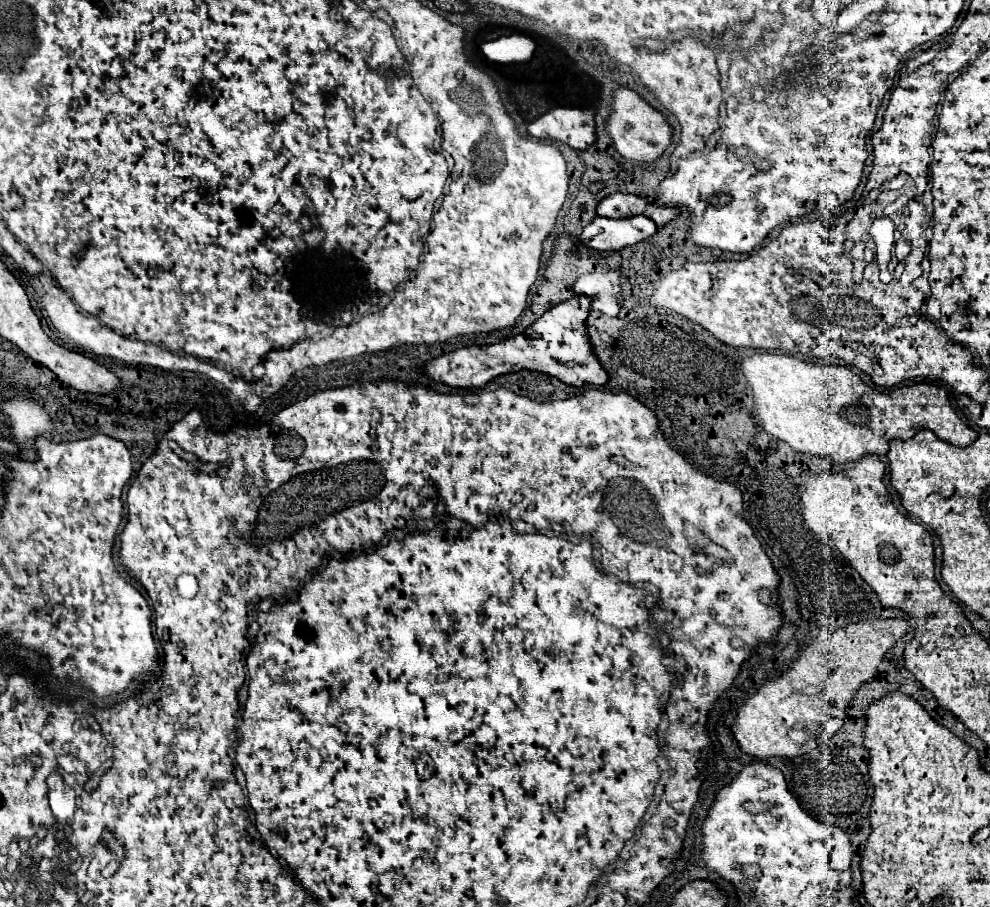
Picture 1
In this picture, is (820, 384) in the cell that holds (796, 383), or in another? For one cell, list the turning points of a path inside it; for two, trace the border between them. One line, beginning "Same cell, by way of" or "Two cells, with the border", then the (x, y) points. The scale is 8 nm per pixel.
Same cell, by way of (809, 386)

